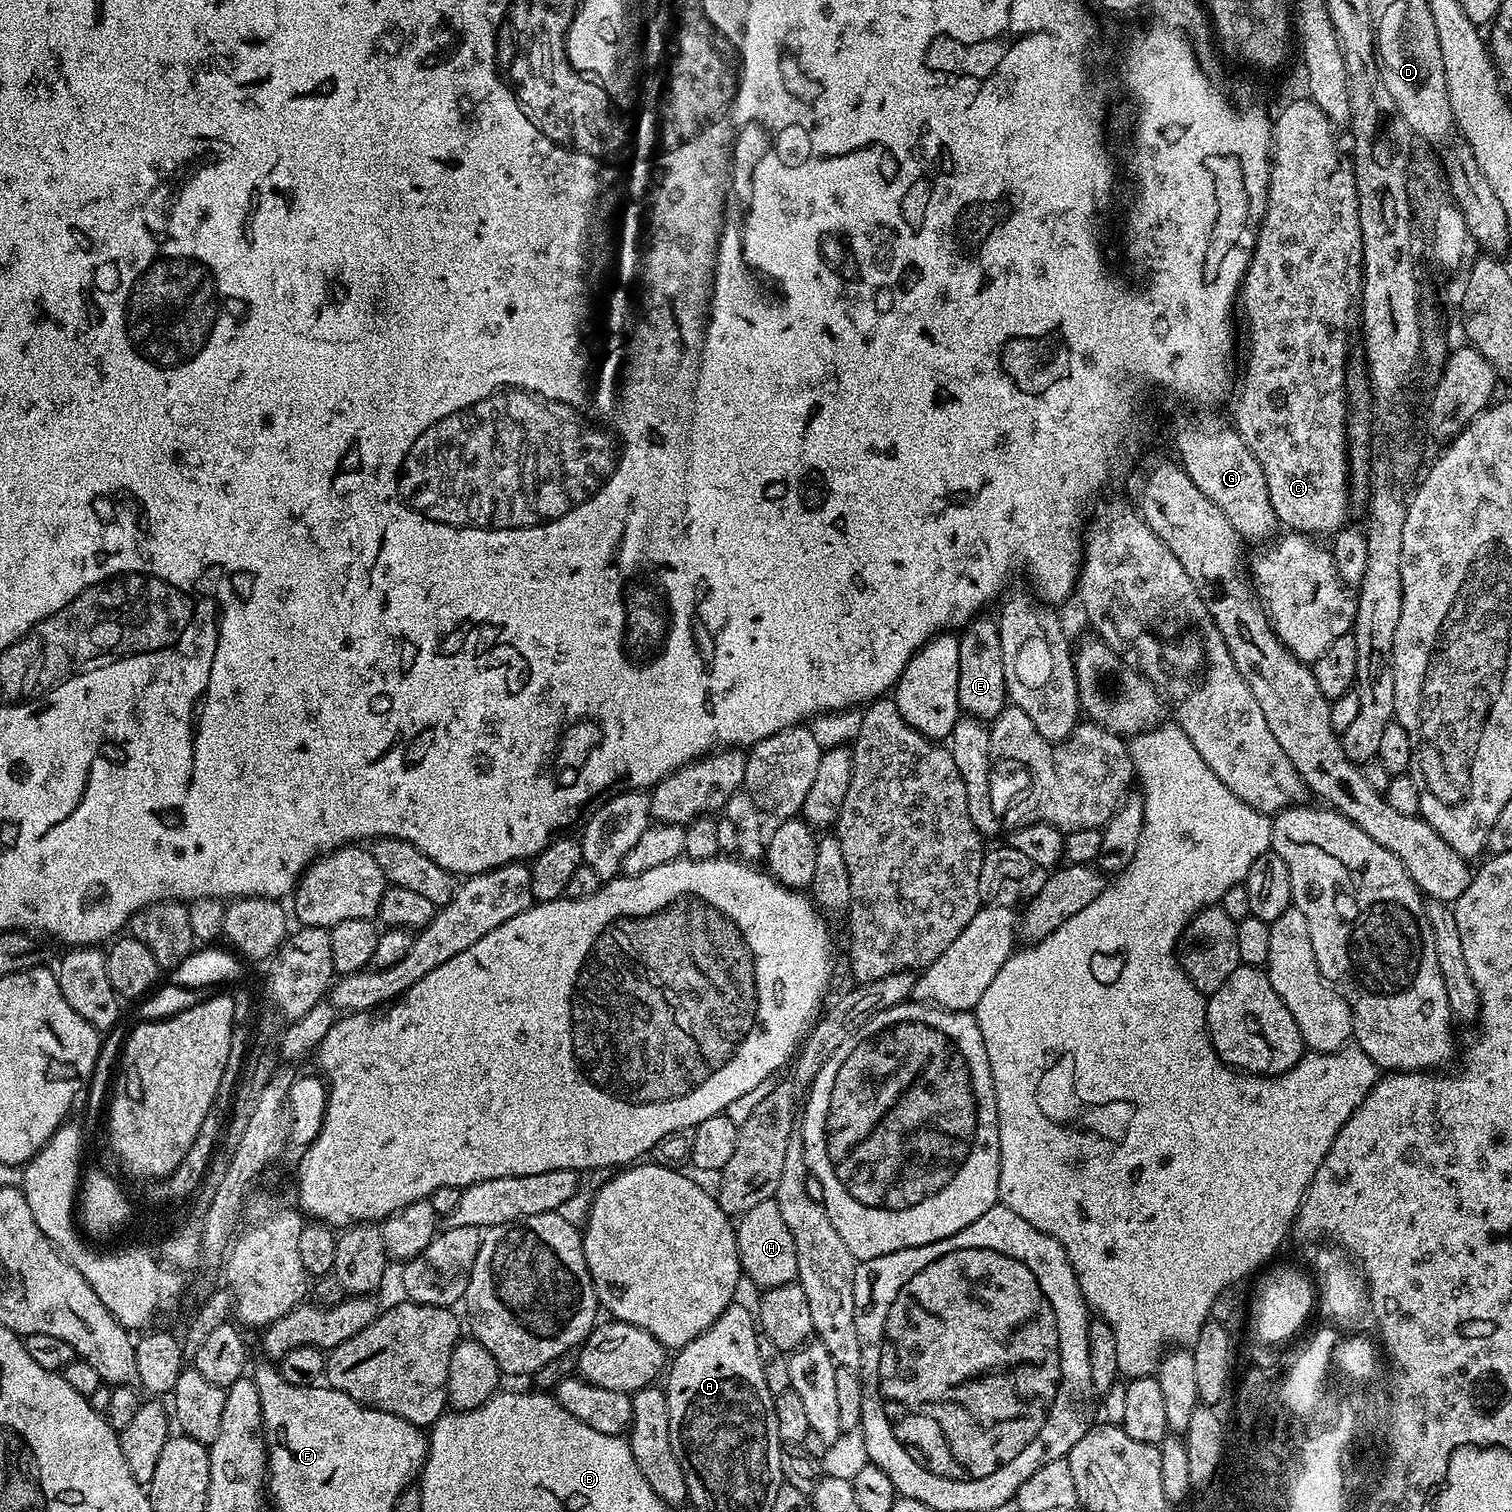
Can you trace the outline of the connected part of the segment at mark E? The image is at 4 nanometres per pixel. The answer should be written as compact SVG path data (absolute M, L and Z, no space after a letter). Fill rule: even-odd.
M985 614L968 621L965 636L959 637L958 650L958 702L961 713L974 716L977 720L991 722L1009 703L1006 690L1006 674L1002 670L1002 642L1000 626L995 619Z

